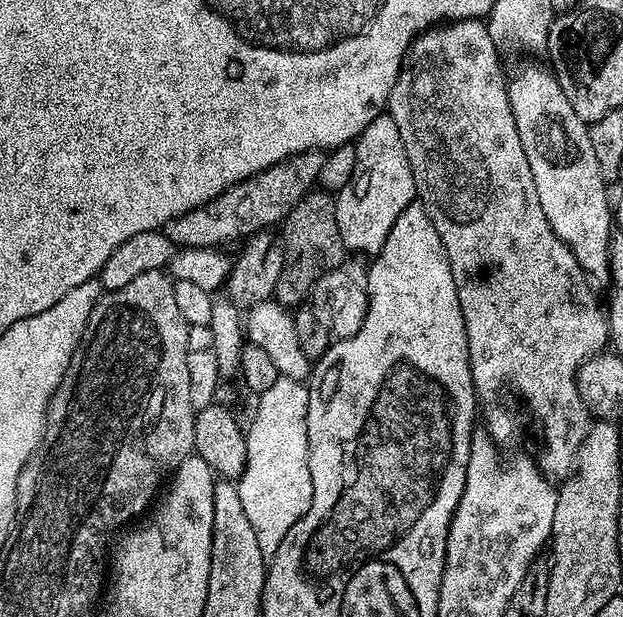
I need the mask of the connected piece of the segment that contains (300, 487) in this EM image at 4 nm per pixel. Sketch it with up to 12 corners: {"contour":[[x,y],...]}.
{"contour":[[280,375],[255,401],[236,485],[272,558],[313,501],[309,389]]}

